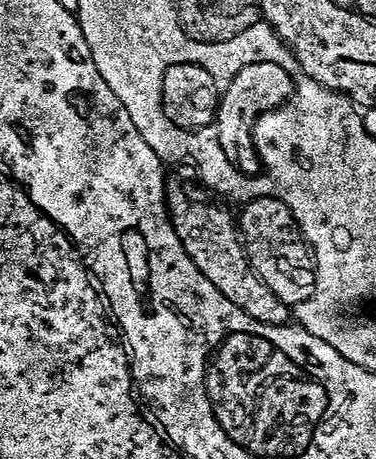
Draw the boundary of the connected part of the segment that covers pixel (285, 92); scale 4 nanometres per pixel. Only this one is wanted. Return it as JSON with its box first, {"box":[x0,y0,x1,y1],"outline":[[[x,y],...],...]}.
{"box":[214,61,293,176],"outline":[[[256,61],[252,64],[245,65],[230,82],[225,83],[217,99],[214,135],[224,151],[224,156],[227,156],[229,162],[237,170],[241,171],[244,176],[250,176],[250,174],[261,171],[261,159],[258,157],[253,142],[253,123],[255,119],[265,111],[277,109],[292,95],[293,79],[291,71],[284,69],[280,64],[273,64],[271,61]]]}

